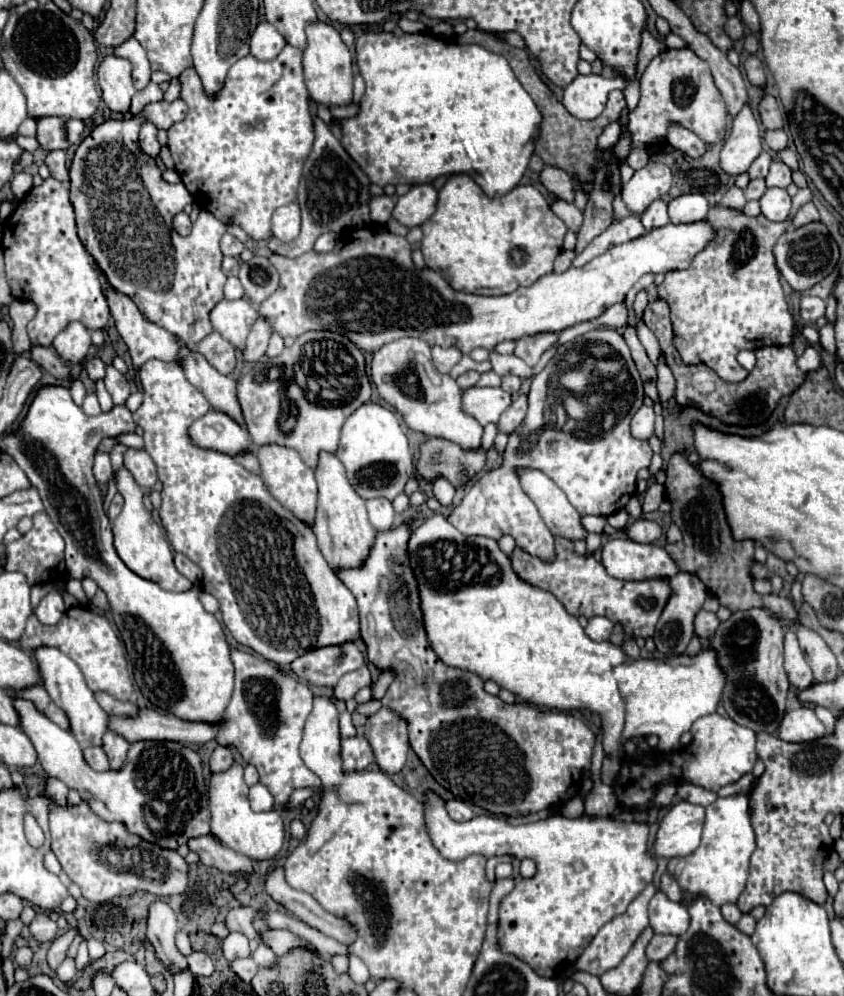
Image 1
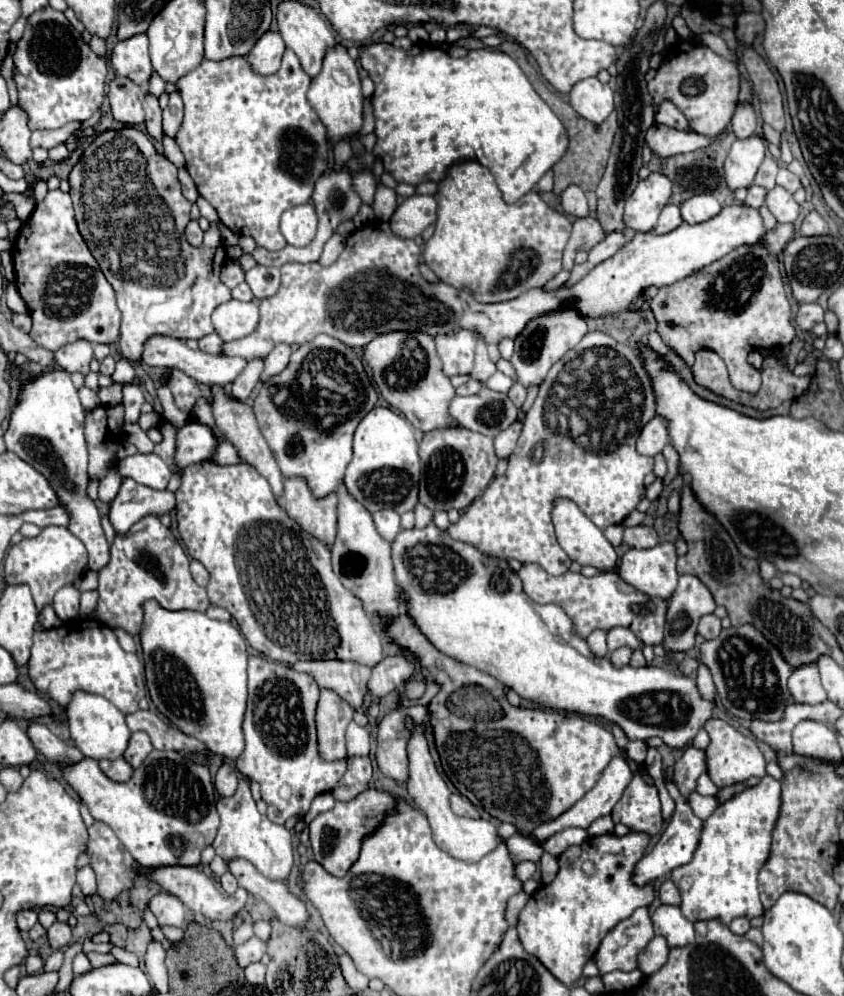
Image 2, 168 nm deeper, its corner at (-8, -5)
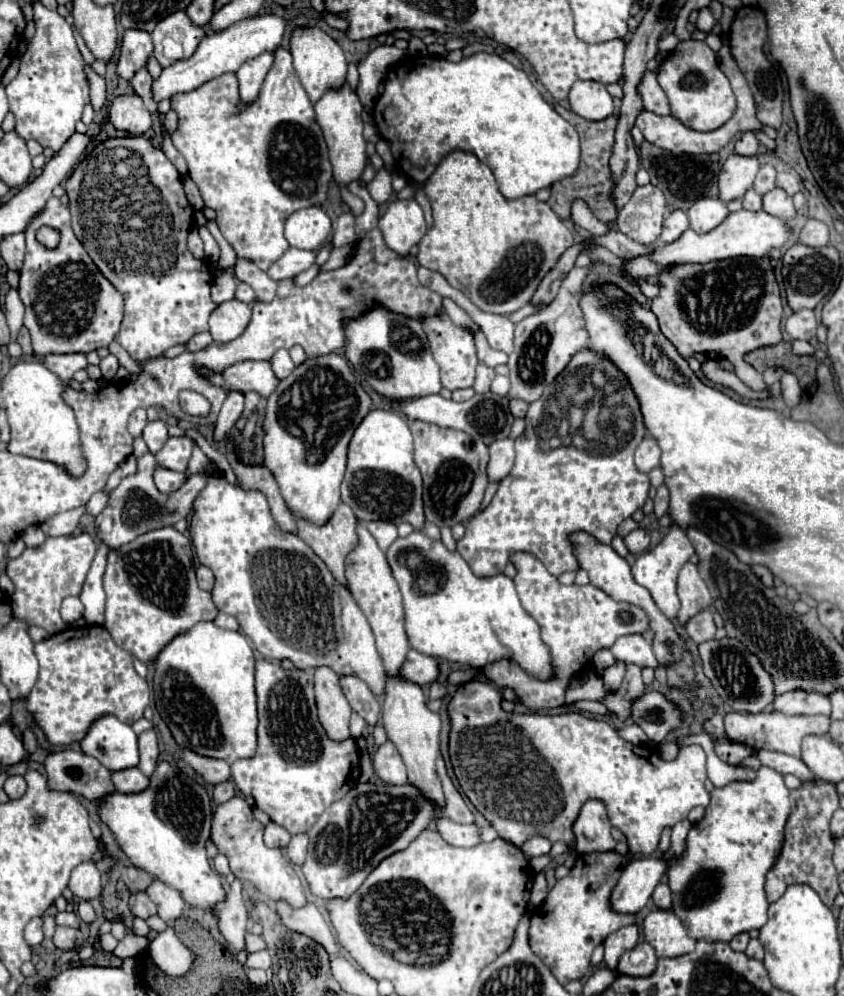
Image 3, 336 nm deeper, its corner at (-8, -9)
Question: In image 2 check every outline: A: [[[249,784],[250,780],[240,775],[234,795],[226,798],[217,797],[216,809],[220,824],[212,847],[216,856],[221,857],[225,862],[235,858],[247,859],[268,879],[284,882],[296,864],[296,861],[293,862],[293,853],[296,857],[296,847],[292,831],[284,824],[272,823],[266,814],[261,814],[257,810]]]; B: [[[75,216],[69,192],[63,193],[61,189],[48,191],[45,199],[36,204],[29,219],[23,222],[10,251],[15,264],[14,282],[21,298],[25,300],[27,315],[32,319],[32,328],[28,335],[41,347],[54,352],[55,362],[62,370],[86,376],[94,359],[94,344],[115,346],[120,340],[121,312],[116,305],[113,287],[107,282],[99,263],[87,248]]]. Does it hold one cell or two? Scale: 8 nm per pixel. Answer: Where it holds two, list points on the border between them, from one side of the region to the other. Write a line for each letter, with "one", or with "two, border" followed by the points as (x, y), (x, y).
A: one
B: two, border (93, 344), (85, 338), (77, 338), (62, 344), (53, 351)

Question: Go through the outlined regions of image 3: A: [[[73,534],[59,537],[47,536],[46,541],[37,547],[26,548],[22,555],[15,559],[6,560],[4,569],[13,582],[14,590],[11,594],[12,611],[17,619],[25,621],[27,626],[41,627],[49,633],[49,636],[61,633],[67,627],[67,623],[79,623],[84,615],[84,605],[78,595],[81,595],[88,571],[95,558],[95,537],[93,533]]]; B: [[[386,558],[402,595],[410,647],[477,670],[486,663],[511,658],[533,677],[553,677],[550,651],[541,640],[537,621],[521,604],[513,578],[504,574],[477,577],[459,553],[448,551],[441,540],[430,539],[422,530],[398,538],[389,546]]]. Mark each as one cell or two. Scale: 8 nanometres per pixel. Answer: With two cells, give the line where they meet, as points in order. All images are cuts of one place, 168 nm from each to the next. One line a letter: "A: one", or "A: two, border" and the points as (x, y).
A: two, border (77, 596), (68, 595), (61, 602), (59, 614), (66, 623)
B: one

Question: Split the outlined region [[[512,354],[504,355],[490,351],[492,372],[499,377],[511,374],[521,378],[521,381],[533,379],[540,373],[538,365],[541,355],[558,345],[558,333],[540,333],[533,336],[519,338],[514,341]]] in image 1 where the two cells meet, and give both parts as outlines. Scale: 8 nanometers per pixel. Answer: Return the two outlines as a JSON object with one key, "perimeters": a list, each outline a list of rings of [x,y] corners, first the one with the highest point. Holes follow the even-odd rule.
{"perimeters":[[[[540,333],[533,336],[519,338],[514,341],[513,355],[521,358],[528,366],[538,365],[541,355],[558,345],[558,333]]],[[[490,351],[490,362],[493,366],[492,372],[499,377],[511,374],[521,378],[521,381],[533,379],[542,369],[541,365],[528,366],[513,354],[504,355],[494,351]]]]}

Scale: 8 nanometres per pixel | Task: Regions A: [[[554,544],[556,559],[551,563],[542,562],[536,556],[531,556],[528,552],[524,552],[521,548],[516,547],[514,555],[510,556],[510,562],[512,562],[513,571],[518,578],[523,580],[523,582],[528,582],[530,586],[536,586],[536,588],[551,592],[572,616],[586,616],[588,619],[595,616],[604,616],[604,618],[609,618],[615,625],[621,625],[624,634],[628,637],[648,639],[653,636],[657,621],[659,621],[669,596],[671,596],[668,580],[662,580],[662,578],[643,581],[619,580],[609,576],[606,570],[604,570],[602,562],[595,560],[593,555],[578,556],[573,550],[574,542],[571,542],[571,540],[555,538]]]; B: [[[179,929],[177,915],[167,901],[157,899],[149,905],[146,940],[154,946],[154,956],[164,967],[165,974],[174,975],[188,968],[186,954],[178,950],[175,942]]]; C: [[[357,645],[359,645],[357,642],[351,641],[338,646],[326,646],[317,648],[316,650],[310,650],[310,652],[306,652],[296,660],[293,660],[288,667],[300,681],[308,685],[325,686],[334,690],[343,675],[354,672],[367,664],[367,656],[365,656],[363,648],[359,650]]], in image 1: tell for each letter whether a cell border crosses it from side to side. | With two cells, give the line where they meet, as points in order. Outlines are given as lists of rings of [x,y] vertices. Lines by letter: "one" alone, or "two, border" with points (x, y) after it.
A: one
B: one
C: one

